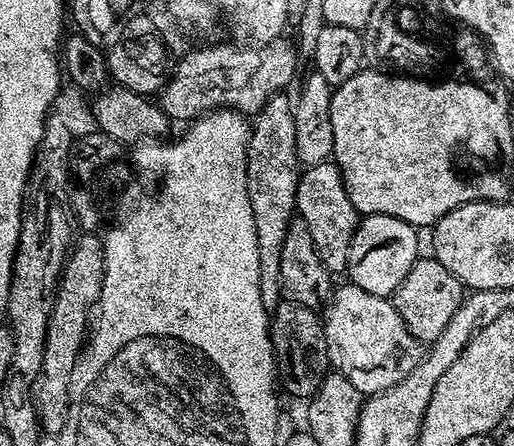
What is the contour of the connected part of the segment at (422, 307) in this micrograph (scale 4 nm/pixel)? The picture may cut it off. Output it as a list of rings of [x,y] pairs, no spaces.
[[[423,255],[408,270],[404,282],[395,290],[392,297],[400,318],[404,320],[404,326],[423,345],[433,345],[435,340],[444,334],[448,322],[452,322],[452,314],[460,310],[464,299],[464,286],[440,261],[434,259],[433,255]]]

